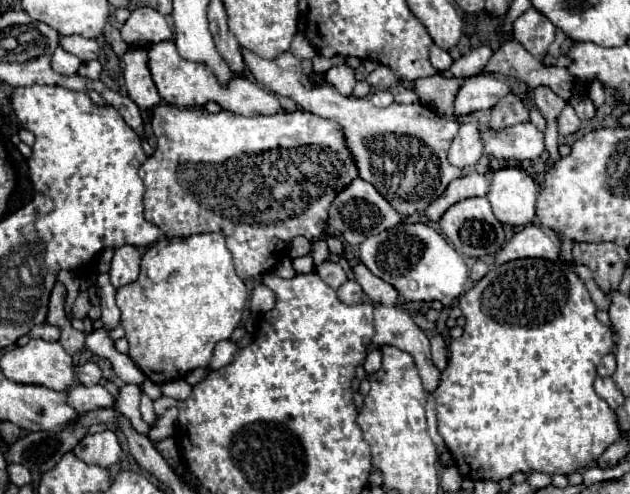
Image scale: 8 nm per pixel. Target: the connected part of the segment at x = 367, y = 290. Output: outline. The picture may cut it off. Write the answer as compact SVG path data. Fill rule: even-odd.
M355 263L353 273L355 273L355 281L363 287L363 293L373 303L383 303L383 305L395 305L397 303L399 293L395 291L395 287L385 283L379 277L375 277L363 263Z

